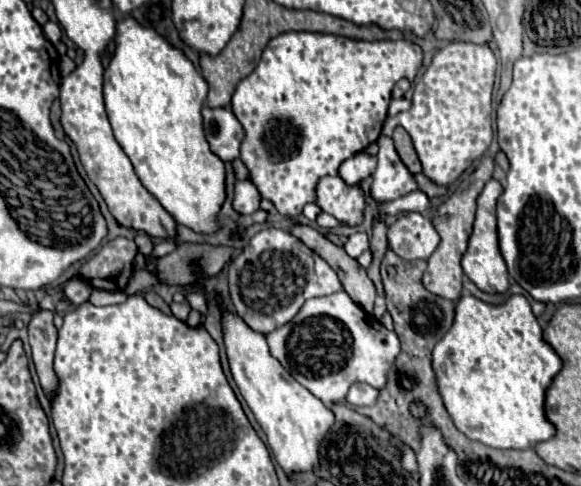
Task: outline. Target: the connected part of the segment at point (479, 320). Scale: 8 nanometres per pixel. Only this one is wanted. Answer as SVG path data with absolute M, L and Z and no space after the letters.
M463 295L451 329L433 349L431 365L445 409L469 439L497 449L527 449L553 437L555 427L545 419L545 391L563 365L543 341L523 295L511 295L501 305Z

